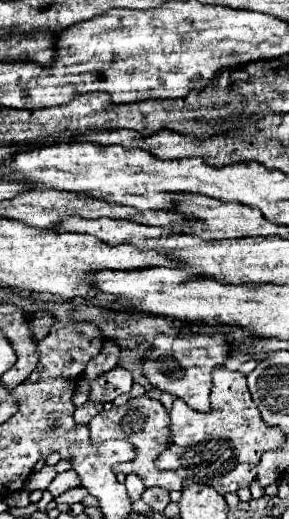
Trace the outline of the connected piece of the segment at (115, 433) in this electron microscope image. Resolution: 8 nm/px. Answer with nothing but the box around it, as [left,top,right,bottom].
[90,395,182,491]

